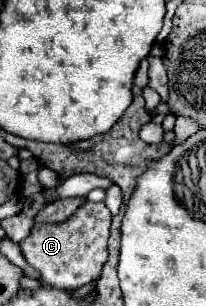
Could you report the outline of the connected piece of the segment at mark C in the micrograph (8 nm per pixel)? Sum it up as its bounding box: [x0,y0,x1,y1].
[20,202,112,290]

